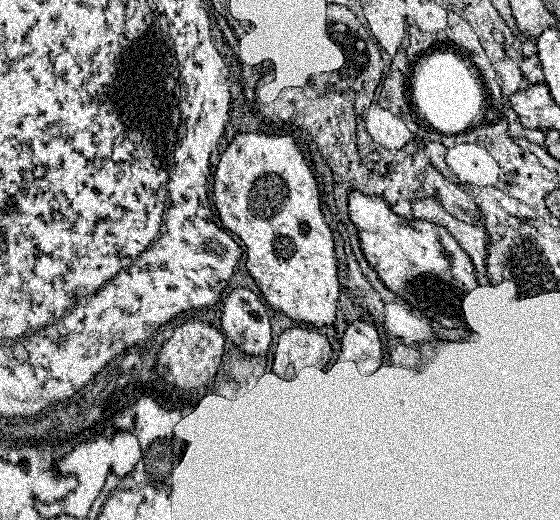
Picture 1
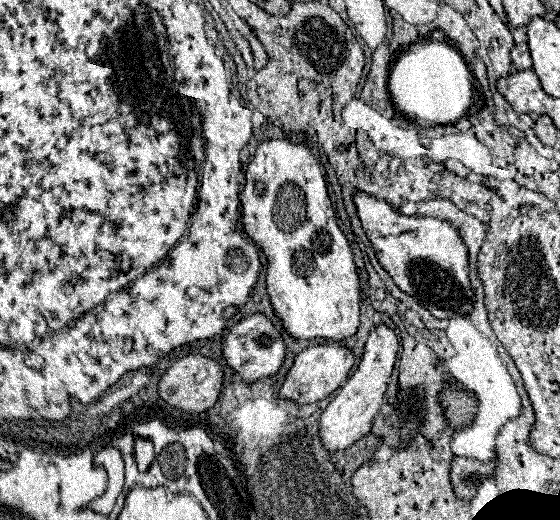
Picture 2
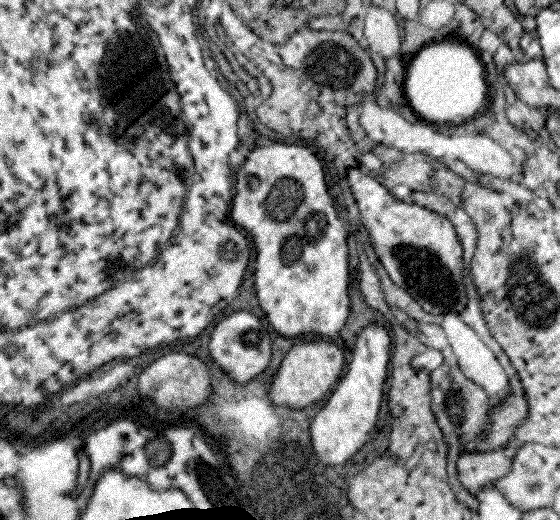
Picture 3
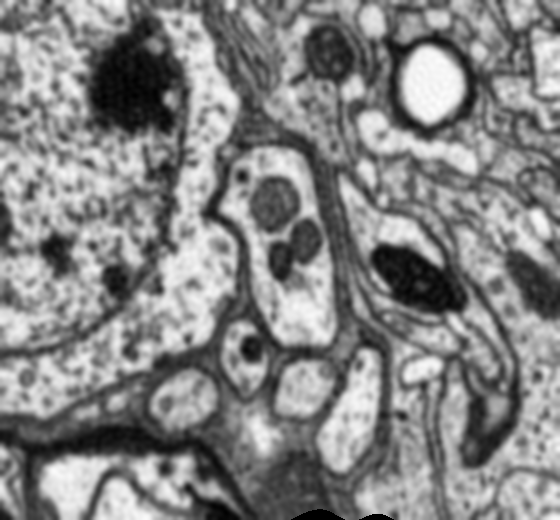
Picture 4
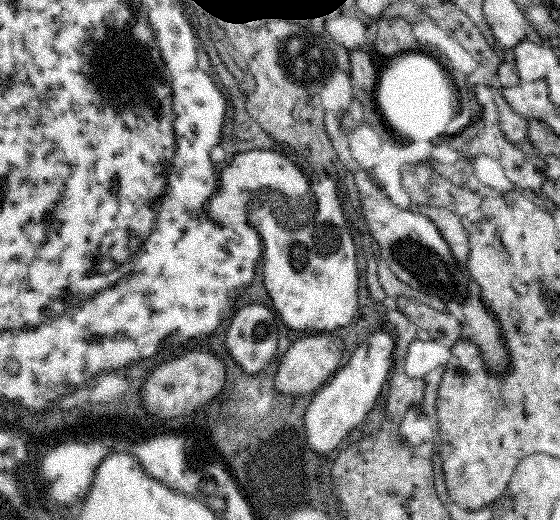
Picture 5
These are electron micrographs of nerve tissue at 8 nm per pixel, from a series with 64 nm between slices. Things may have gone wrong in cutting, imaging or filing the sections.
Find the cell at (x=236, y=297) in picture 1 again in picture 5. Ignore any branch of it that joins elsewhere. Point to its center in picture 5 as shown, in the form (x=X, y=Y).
(x=254, y=335)

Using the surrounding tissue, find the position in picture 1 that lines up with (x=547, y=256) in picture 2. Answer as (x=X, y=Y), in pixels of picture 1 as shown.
(x=552, y=268)

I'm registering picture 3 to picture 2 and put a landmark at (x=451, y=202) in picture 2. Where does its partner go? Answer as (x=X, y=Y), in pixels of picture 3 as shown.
(x=450, y=197)

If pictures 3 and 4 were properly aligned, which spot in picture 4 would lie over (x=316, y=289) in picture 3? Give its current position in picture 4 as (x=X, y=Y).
(x=308, y=300)

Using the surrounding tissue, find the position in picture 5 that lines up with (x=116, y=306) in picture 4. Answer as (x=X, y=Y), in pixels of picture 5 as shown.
(x=118, y=281)

